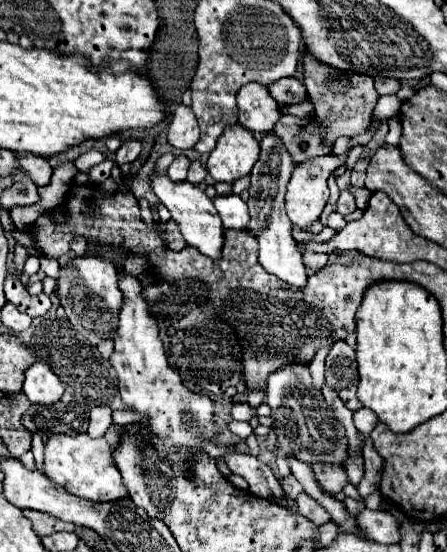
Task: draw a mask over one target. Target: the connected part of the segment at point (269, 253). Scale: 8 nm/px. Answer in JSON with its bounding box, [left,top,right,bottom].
[248,132,306,288]

